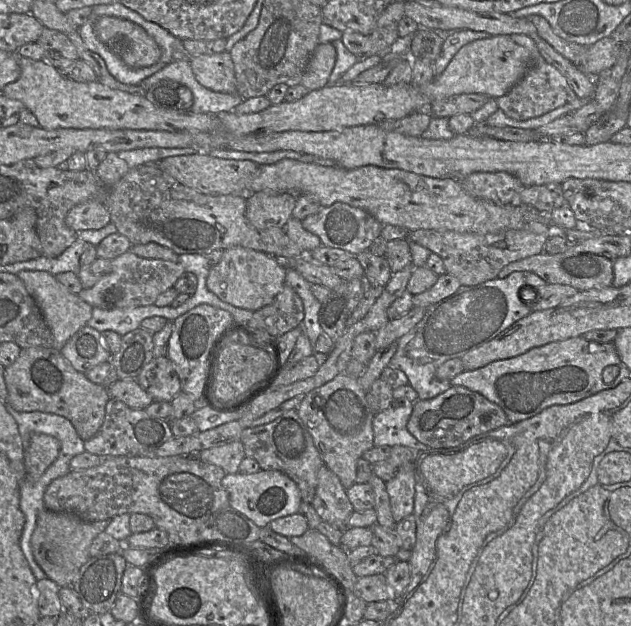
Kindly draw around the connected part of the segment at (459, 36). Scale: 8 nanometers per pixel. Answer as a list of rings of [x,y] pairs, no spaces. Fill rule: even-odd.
[[[434,30],[442,39],[444,39],[442,51],[439,57],[433,62],[434,77],[442,74],[455,54],[460,48],[472,41],[484,39],[490,35],[486,32],[473,30]]]

